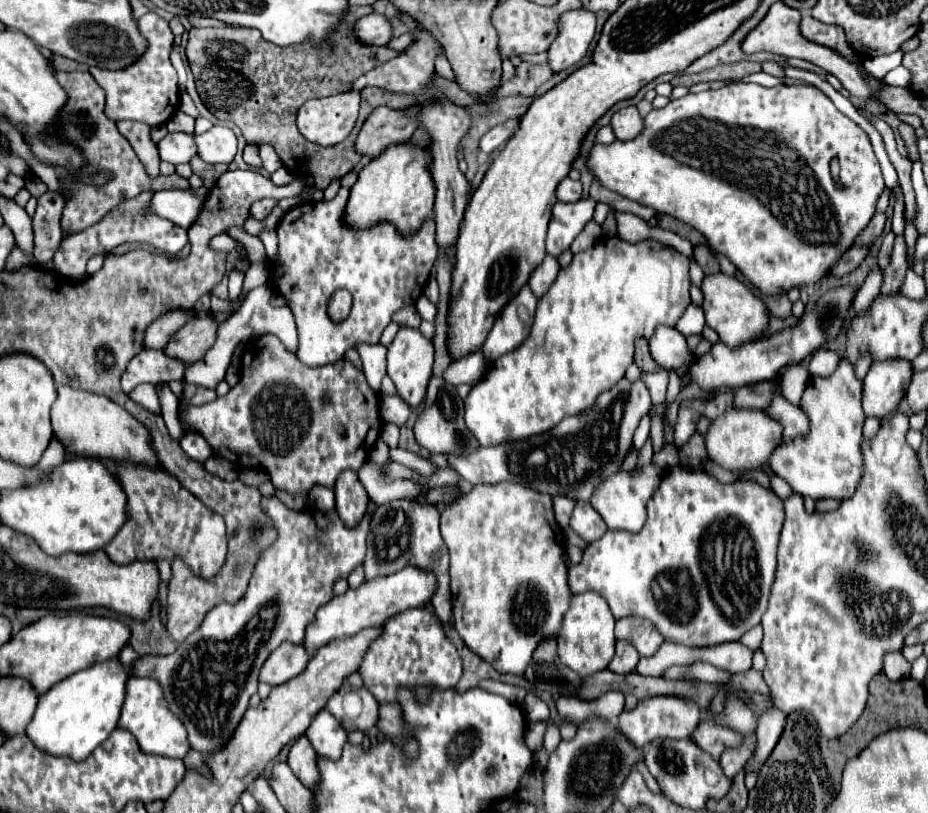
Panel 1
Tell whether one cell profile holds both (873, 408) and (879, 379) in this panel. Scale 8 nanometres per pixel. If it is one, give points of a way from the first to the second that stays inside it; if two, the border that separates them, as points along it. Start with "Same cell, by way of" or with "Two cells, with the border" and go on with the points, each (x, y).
Same cell, by way of (883, 394)

